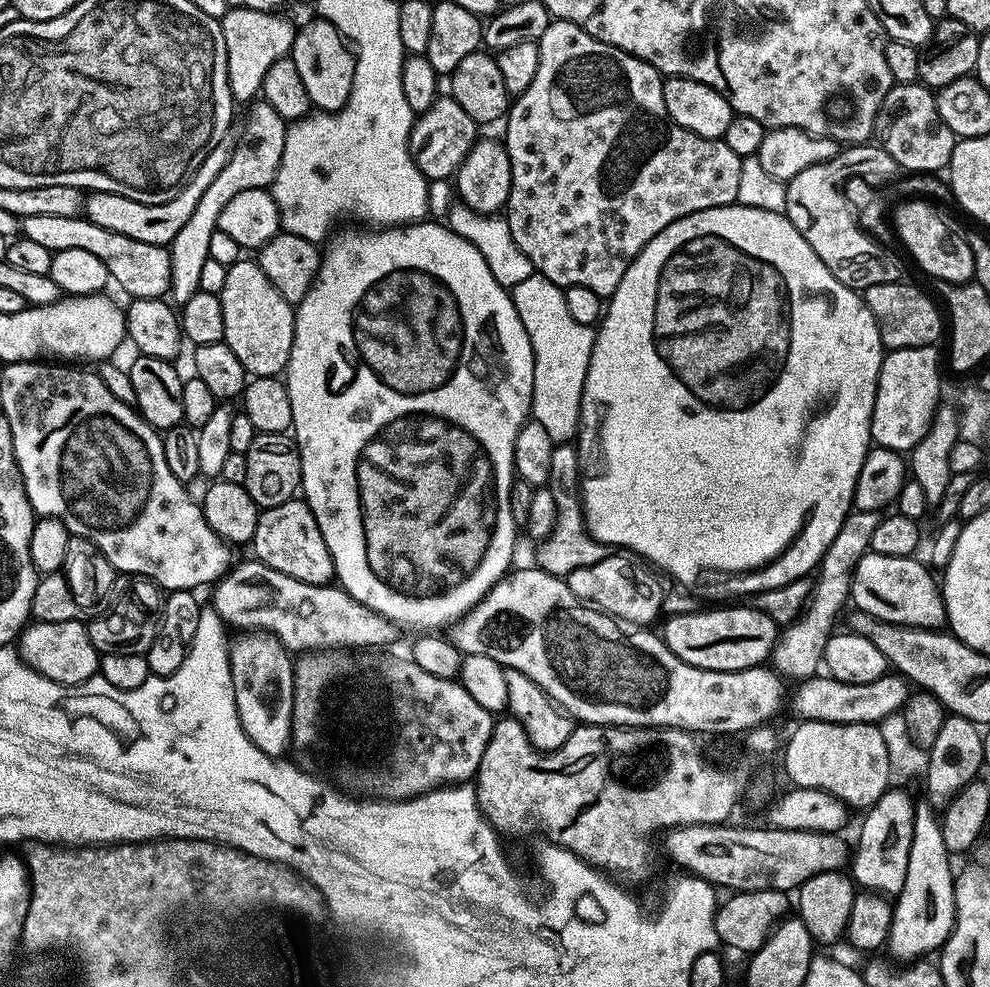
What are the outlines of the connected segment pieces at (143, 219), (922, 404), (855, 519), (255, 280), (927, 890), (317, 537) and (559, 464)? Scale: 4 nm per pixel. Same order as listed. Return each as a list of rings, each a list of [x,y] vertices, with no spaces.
[[[229,134],[206,154],[202,166],[194,170],[194,178],[170,202],[158,202],[157,204],[147,204],[146,202],[134,202],[134,198],[122,198],[122,194],[113,192],[93,192],[86,200],[86,218],[98,226],[106,226],[106,230],[114,230],[114,234],[126,234],[126,238],[135,238],[137,242],[150,242],[150,246],[171,245],[174,234],[182,230],[182,226],[190,219],[190,214],[194,214],[194,206],[198,206],[198,198],[210,187],[210,182],[218,178],[218,173],[222,171],[222,166],[230,162],[230,154],[235,148],[237,137]]]
[[[922,346],[921,348],[891,350],[885,355],[880,367],[880,377],[874,398],[873,445],[888,448],[892,452],[908,454],[911,453],[914,446],[918,446],[918,442],[922,442],[922,438],[934,418],[936,409],[942,403],[942,397],[940,397],[940,356],[936,351],[937,349],[933,346]]]
[[[853,510],[842,522],[838,538],[830,542],[826,554],[820,560],[818,571],[815,573],[817,584],[811,585],[810,595],[800,615],[792,623],[783,625],[782,631],[776,637],[776,645],[772,647],[770,664],[781,677],[789,676],[790,679],[796,680],[795,682],[803,682],[821,671],[826,642],[834,635],[834,629],[837,627],[836,615],[845,611],[844,603],[847,605],[850,600],[852,571],[858,566],[860,559],[870,551],[870,538],[874,535],[880,517],[879,512]]]
[[[248,258],[229,266],[226,286],[222,286],[219,298],[224,323],[222,343],[234,350],[249,377],[279,377],[288,367],[290,346],[294,346],[296,313],[293,305],[288,304],[278,290],[274,290],[274,282],[262,274],[259,263]]]
[[[927,802],[917,803],[914,812],[914,838],[910,838],[910,862],[906,862],[906,882],[902,882],[900,895],[895,897],[892,909],[892,924],[889,926],[887,947],[892,947],[891,955],[901,961],[913,961],[917,958],[927,957],[927,952],[935,953],[943,949],[944,943],[956,924],[956,881],[950,853],[946,850],[946,842],[942,842],[940,829],[940,816],[937,809]]]
[[[300,498],[261,511],[250,551],[255,559],[282,574],[290,574],[290,578],[298,578],[298,582],[327,584],[334,576],[330,550],[322,538],[322,530],[318,530],[318,522],[310,506]]]
[[[564,442],[557,446],[554,450],[554,462],[552,463],[553,472],[548,479],[556,503],[556,526],[551,535],[547,536],[545,540],[539,541],[537,548],[540,549],[537,550],[536,560],[534,560],[535,567],[552,576],[566,578],[574,570],[579,570],[581,566],[594,566],[594,562],[602,562],[602,558],[606,558],[610,554],[609,545],[596,539],[593,532],[588,529],[585,506],[578,495],[577,485],[575,488],[574,485],[560,480],[560,472],[564,476],[572,476],[575,472],[577,475],[581,468],[581,457],[571,443]]]

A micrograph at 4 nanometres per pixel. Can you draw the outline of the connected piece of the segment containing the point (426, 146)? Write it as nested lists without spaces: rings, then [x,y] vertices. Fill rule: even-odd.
[[[444,94],[436,99],[430,110],[415,117],[408,148],[411,149],[416,165],[427,180],[451,181],[462,166],[466,154],[470,154],[470,150],[476,145],[476,132],[478,125],[474,118],[470,118],[470,114],[466,114],[466,110],[462,110],[462,106],[458,106],[458,102],[452,99],[451,95]]]

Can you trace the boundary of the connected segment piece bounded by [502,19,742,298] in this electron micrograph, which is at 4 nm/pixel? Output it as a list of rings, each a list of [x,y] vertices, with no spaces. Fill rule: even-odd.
[[[557,19],[549,22],[546,26],[546,34],[542,34],[538,43],[540,53],[534,82],[530,82],[530,86],[526,86],[521,96],[511,101],[506,113],[506,123],[503,125],[505,128],[502,143],[510,154],[510,174],[512,175],[510,198],[506,205],[506,219],[510,226],[510,234],[514,234],[514,242],[518,242],[518,250],[522,250],[526,258],[530,258],[533,269],[550,282],[557,284],[559,288],[587,286],[601,298],[611,298],[614,290],[618,290],[618,282],[622,282],[622,274],[626,274],[630,262],[642,251],[646,242],[662,234],[662,230],[666,230],[670,222],[678,222],[678,218],[686,218],[686,214],[694,214],[698,210],[710,210],[736,203],[738,177],[742,175],[742,158],[734,154],[734,150],[730,150],[730,146],[726,146],[722,138],[719,140],[702,138],[675,124],[666,110],[665,77],[661,76],[660,71],[654,66],[626,54],[626,50],[618,50],[606,42],[598,42],[598,38],[586,34],[586,30],[574,26],[574,22]]]

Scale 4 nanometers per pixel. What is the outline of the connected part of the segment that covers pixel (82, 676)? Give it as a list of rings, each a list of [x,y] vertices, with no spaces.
[[[80,620],[29,623],[18,637],[18,648],[25,661],[46,678],[59,684],[81,684],[100,670],[101,653],[96,651],[93,633]]]

